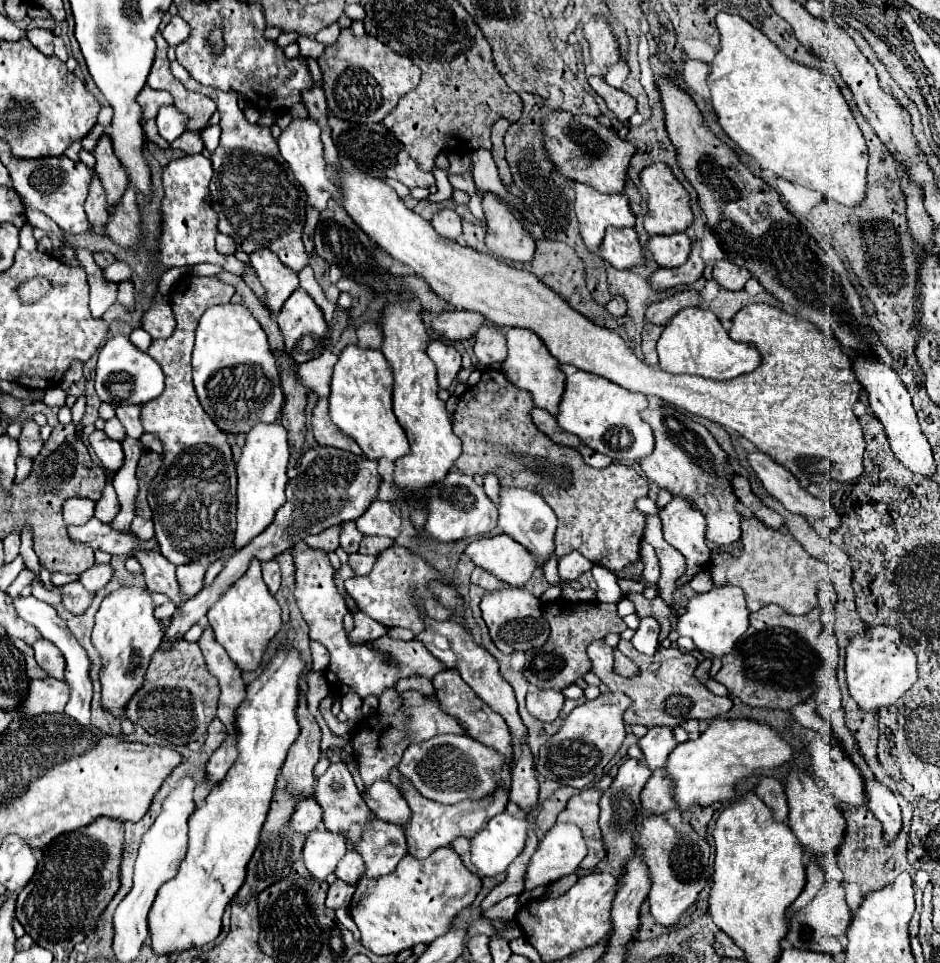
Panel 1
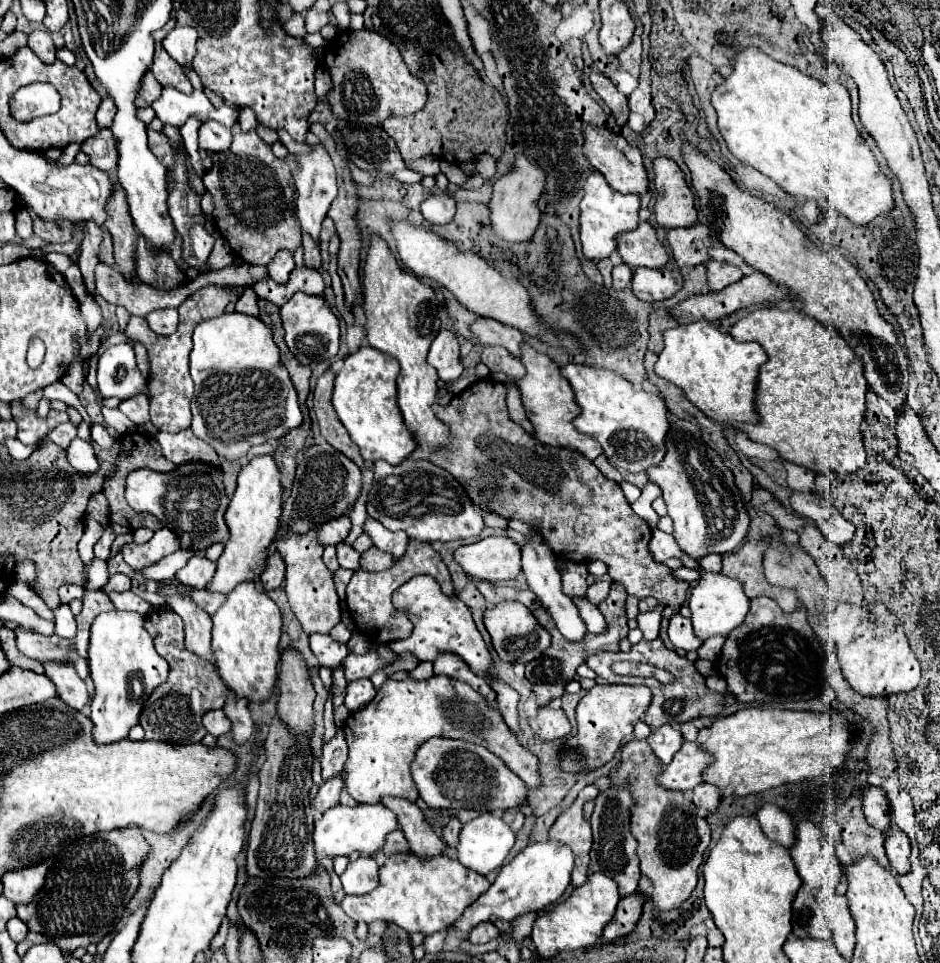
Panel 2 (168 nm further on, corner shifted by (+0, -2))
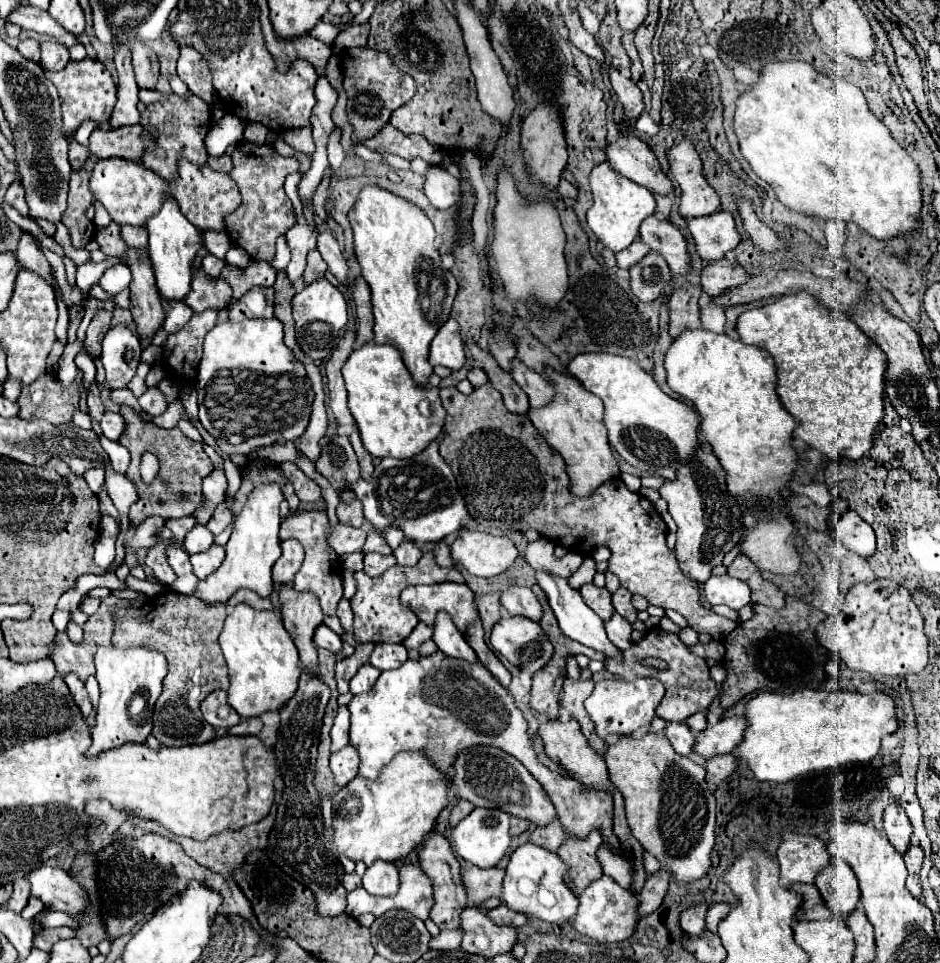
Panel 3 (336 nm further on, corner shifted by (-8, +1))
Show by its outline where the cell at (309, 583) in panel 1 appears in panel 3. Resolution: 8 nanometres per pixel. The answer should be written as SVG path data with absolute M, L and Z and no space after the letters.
M326 512L292 514L282 522L280 540L294 538L306 550L306 558L304 558L304 562L302 562L296 578L294 578L292 588L296 592L312 592L318 598L324 616L336 616L336 606L342 598L342 576L340 576L340 566L338 566L338 554L330 548L328 538L326 538L328 528L330 528L330 522L328 522Z

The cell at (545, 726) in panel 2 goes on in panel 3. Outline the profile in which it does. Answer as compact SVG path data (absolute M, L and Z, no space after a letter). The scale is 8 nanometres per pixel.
M568 718L568 720L548 720L544 724L540 724L540 730L538 730L540 738L544 740L544 750L546 754L556 760L560 766L564 766L572 778L576 778L578 782L582 784L588 784L588 786L594 786L594 788L600 788L600 790L608 790L612 792L614 790L614 784L610 784L608 780L608 772L606 772L606 764L604 760L588 746L588 740L584 738L584 734L580 732L580 724L578 720L574 718Z

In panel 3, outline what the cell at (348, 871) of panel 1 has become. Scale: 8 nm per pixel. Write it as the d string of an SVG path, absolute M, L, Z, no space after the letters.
M378 860L370 868L366 868L362 886L374 896L392 896L394 892L398 892L398 868L392 862Z

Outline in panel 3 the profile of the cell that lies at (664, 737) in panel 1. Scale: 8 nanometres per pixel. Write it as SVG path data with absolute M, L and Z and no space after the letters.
M670 722L666 728L664 728L664 736L670 740L672 748L682 754L682 756L690 756L692 754L692 746L694 746L694 740L696 736L690 732L690 728L682 722Z

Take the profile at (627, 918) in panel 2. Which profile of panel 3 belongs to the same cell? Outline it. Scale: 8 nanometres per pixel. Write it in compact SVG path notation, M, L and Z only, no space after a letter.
M664 870L646 878L642 890L638 892L638 902L640 904L638 904L636 910L638 910L640 918L652 914L662 904L664 896L666 896L666 890L668 890L668 882L670 882L670 874L664 872Z

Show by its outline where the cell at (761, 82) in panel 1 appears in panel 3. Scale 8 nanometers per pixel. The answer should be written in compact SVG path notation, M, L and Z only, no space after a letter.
M766 62L760 70L760 80L736 100L734 132L742 156L788 208L824 220L854 222L878 240L920 228L920 170L902 146L894 142L888 128L868 110L858 86L846 80L832 80L816 72L808 62Z

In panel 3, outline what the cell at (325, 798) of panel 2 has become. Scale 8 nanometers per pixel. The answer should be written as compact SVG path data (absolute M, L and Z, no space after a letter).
M348 744L342 752L336 752L336 754L330 756L330 768L332 768L332 774L334 774L334 784L336 784L334 792L338 792L350 780L356 778L356 774L358 774L358 754Z

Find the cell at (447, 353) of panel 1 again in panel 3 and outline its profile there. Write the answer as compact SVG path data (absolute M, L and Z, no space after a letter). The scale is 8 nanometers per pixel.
M448 320L440 330L434 342L430 344L430 364L448 366L450 370L460 370L466 364L464 340L456 320Z

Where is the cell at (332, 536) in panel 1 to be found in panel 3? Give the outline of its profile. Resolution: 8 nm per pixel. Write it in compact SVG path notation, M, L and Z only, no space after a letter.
M356 500L354 504L338 504L336 508L336 514L338 514L338 520L346 526L352 526L352 528L360 528L362 522L364 522L364 516L362 516L362 504Z

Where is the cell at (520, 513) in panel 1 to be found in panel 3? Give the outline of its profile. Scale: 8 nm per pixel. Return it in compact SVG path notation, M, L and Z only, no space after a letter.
M538 570L538 572L536 572L536 584L538 584L538 586L542 588L542 592L546 594L546 598L548 598L548 602L550 602L550 606L552 606L556 618L558 618L560 630L562 630L568 638L572 638L572 640L576 640L576 642L580 642L580 644L584 644L584 646L590 646L590 648L594 648L594 650L600 650L600 652L604 652L604 654L610 656L610 658L618 658L618 660L620 660L620 650L606 638L604 624L602 624L600 616L594 616L594 612L590 612L588 604L586 604L586 602L582 600L582 596L580 596L580 592L574 590L574 588L568 584L566 578L548 574L548 572L544 572L544 570Z

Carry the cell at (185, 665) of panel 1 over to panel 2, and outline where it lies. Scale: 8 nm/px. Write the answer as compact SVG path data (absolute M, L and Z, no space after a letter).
M152 607L144 617L146 631L154 639L156 651L168 661L170 675L168 681L154 689L150 699L144 703L140 725L146 733L146 739L156 739L172 745L186 745L186 743L200 743L206 735L202 725L202 715L210 709L220 709L226 703L226 695L230 693L226 683L218 677L216 667L194 655L184 647L184 623L170 607Z

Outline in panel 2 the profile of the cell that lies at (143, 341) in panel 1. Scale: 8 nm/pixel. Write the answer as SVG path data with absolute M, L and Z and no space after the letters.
M132 343L134 345L134 351L136 351L136 359L138 359L138 369L144 377L148 377L148 357L146 357L146 349L140 345L140 343Z

